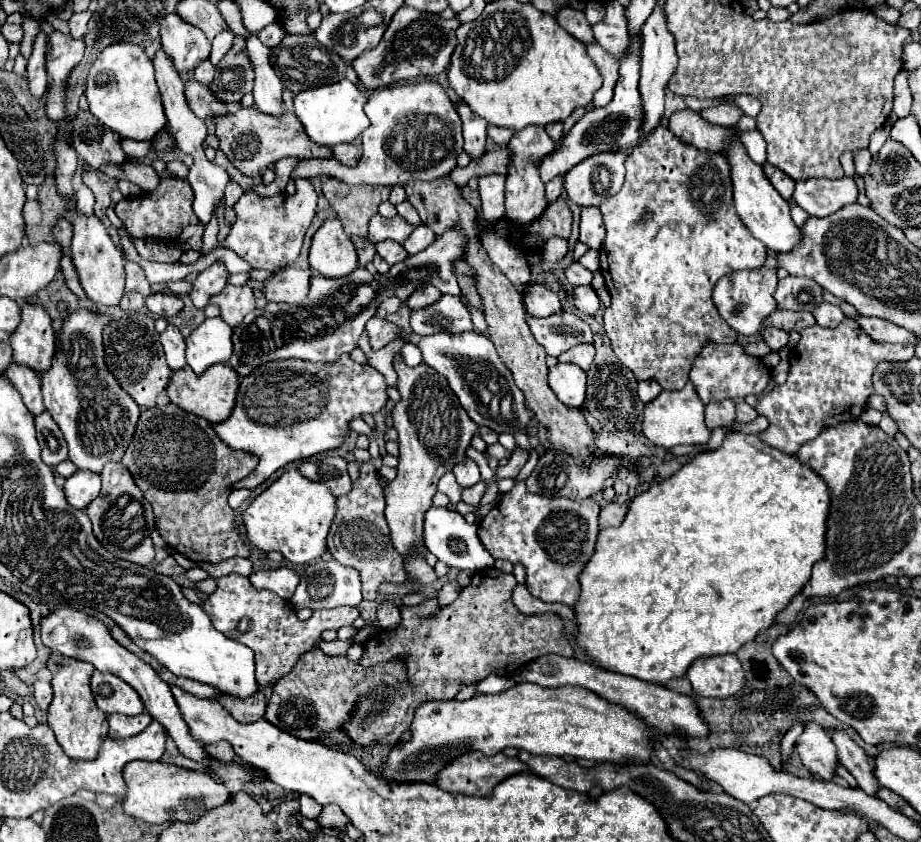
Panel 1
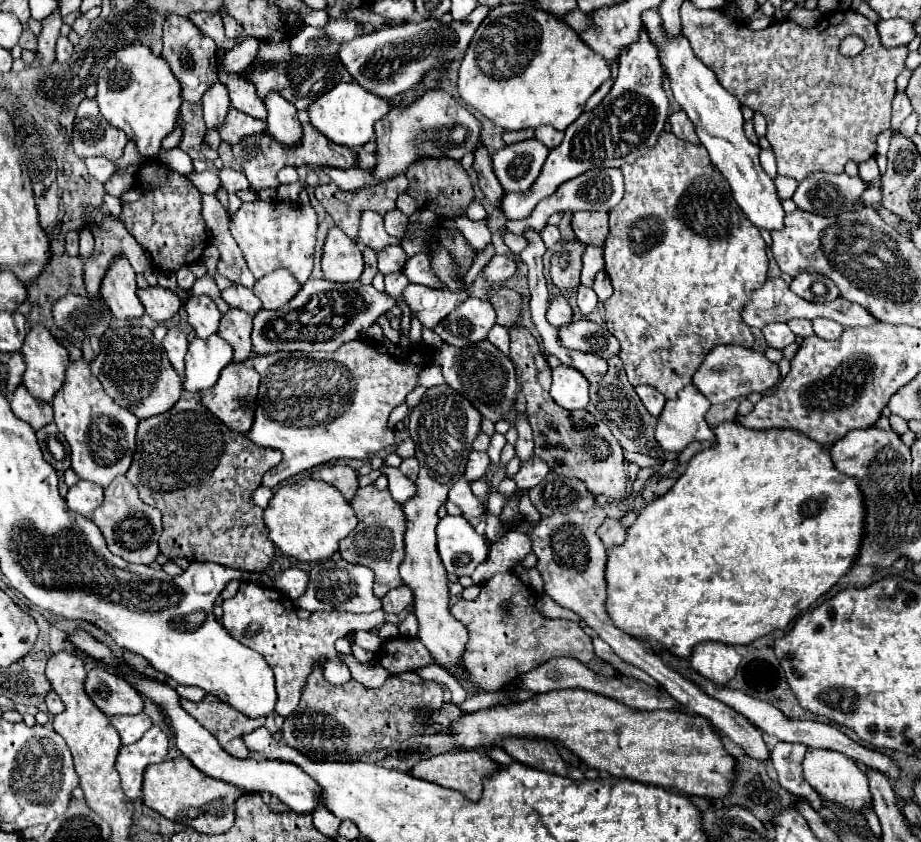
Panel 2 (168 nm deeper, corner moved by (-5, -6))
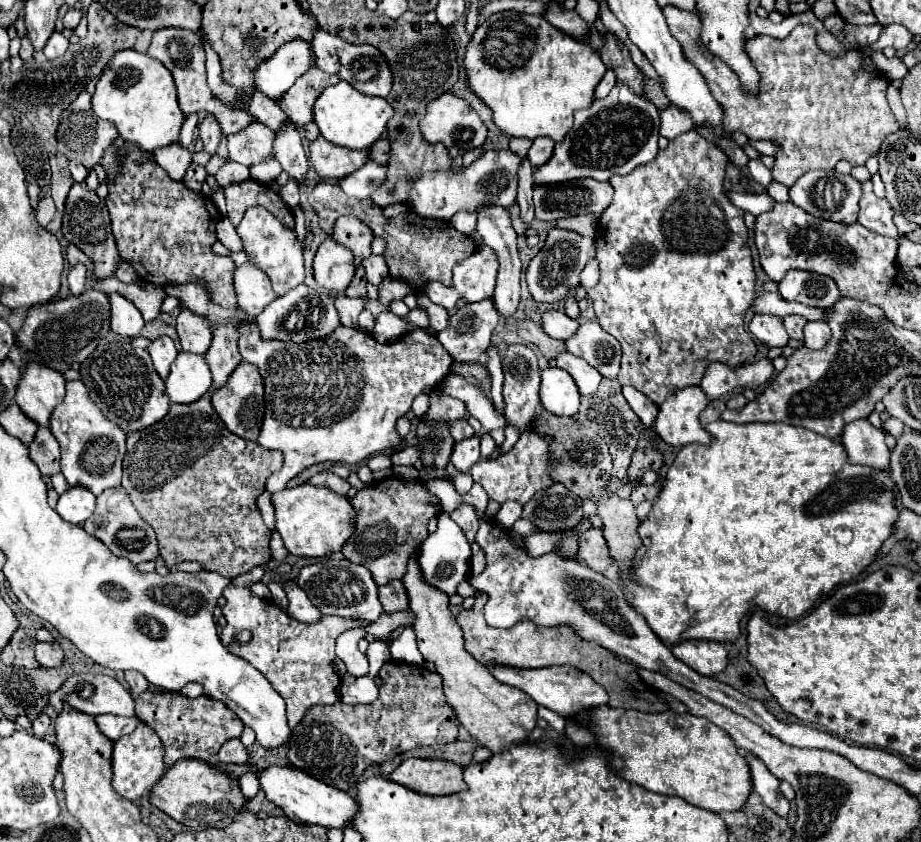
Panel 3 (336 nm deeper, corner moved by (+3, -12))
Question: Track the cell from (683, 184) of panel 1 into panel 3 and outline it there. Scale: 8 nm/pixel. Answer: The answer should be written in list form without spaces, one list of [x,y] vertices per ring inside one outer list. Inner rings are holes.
[[[694,129],[682,133],[682,137],[676,137],[668,143],[666,149],[658,153],[658,157],[646,165],[638,165],[628,175],[614,175],[610,177],[610,185],[614,187],[614,201],[612,205],[600,215],[598,231],[596,231],[596,259],[600,263],[600,281],[588,289],[588,297],[594,303],[596,317],[610,335],[614,335],[622,345],[622,369],[618,373],[620,385],[632,385],[646,397],[650,397],[656,405],[662,405],[662,401],[674,393],[676,389],[684,389],[688,385],[700,385],[706,369],[710,363],[724,363],[728,367],[738,367],[742,363],[748,363],[756,355],[756,343],[752,337],[744,331],[744,315],[748,307],[754,301],[754,283],[756,273],[752,265],[752,255],[746,245],[746,225],[744,225],[744,211],[734,207],[728,197],[722,193],[724,189],[724,171],[728,165],[728,157],[708,143],[704,137],[700,137]]]

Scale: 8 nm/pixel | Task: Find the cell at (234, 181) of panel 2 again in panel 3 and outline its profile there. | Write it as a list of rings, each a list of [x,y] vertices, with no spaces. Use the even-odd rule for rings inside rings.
[[[226,161],[214,177],[216,177],[216,181],[218,181],[220,187],[226,187],[230,183],[242,183],[242,181],[246,181],[250,177],[250,171],[248,171],[248,167],[240,165],[236,161]]]

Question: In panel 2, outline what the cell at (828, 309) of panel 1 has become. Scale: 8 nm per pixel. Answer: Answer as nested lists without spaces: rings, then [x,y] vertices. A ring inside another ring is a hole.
[[[818,317],[812,321],[814,323],[814,333],[822,339],[838,339],[842,335],[842,327],[830,319],[824,319],[824,317]]]

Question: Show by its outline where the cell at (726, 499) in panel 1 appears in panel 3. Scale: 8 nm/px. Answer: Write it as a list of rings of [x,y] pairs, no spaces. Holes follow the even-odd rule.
[[[722,419],[706,425],[706,431],[714,437],[710,445],[686,445],[678,451],[672,467],[666,473],[666,481],[658,495],[658,501],[650,509],[648,517],[640,523],[638,535],[642,547],[634,559],[634,575],[630,581],[622,581],[630,605],[646,617],[650,629],[666,643],[674,645],[684,639],[706,639],[706,641],[734,641],[740,635],[740,619],[754,607],[780,617],[798,619],[802,617],[822,595],[830,593],[836,585],[848,583],[858,577],[876,557],[882,543],[892,535],[894,523],[898,519],[896,509],[896,485],[888,471],[870,469],[870,465],[852,465],[846,457],[846,449],[838,439],[822,437],[814,431],[786,425],[786,423],[726,423]]]

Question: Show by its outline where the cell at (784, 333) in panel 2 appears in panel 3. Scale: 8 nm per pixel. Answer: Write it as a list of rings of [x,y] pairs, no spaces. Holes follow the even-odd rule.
[[[756,313],[754,319],[750,321],[748,329],[758,341],[762,341],[768,347],[786,347],[786,343],[788,343],[788,333],[786,333],[780,317]]]

